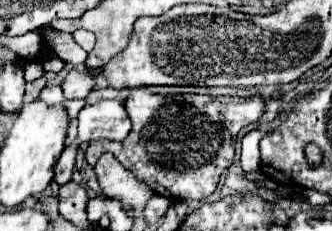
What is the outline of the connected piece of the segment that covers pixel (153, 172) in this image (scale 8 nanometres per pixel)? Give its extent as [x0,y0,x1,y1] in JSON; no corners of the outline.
[86,93,266,201]

